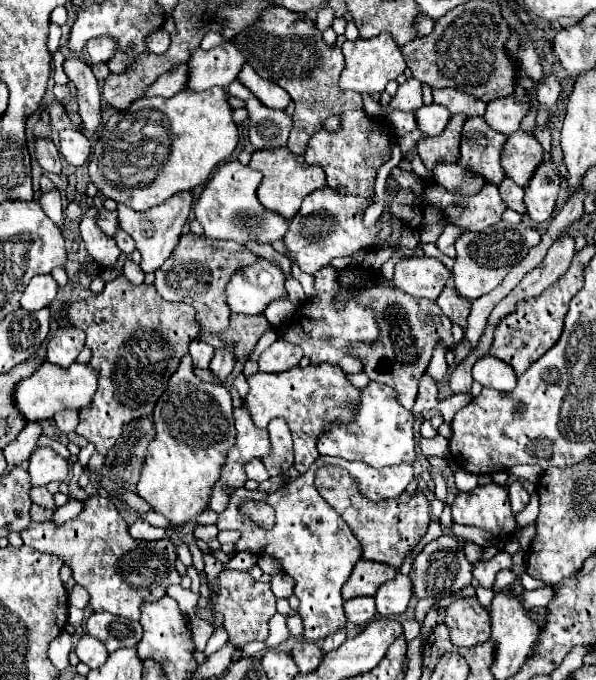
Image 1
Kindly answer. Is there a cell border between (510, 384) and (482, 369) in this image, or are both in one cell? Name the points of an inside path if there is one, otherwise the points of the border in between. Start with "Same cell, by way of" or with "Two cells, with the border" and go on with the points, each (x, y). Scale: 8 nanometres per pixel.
Same cell, by way of (495, 372)

